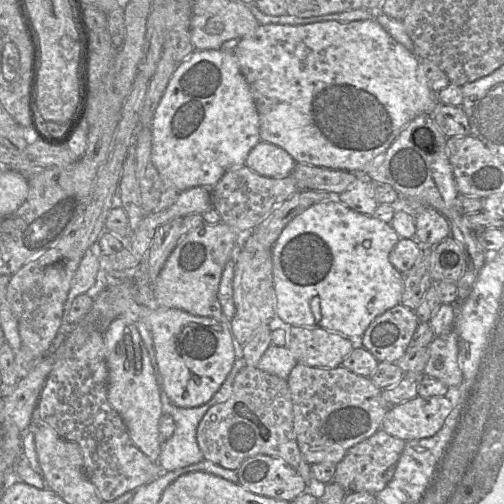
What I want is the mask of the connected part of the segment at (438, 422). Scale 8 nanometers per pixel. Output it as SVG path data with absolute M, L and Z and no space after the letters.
M416 396L390 407L381 429L405 442L428 438L442 428L451 410L451 402L446 397Z

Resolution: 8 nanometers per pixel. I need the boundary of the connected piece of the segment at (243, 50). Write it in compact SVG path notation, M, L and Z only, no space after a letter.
M376 19L352 22L324 21L306 25L260 24L255 33L242 38L234 54L240 69L251 89L260 120L262 141L281 147L296 161L317 167L363 173L364 168L376 161L387 151L402 129L421 114L433 115L441 104L437 93L430 90L421 70L421 60L397 42Z

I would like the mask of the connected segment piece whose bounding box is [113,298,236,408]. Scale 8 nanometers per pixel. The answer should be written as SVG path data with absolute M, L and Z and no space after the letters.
M134 298L113 299L118 318L131 323L143 322L151 334L163 388L169 400L180 408L196 408L206 404L220 389L235 362L233 334L224 316L220 319L202 317L185 311L148 308Z

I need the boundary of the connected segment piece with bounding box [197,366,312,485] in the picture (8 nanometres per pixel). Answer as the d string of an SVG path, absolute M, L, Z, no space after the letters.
M243 367L234 378L230 398L206 412L198 425L197 443L205 460L225 469L237 471L246 459L262 454L284 460L307 485L312 478L311 465L303 459L293 429L293 405L288 382L257 367Z

